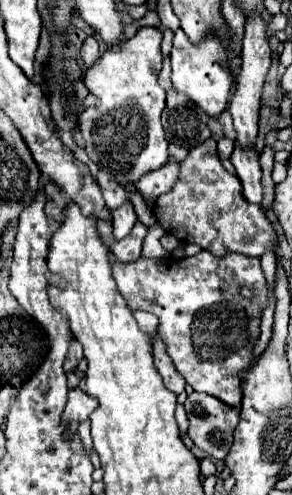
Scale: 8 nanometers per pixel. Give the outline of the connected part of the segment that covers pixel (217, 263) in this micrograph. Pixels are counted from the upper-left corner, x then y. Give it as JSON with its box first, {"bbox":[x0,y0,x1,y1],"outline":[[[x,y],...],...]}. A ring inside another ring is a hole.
{"bbox":[114,252,266,408],"outline":[[[200,252],[192,258],[182,258],[170,262],[168,258],[138,258],[134,262],[114,262],[114,280],[118,290],[128,298],[130,310],[154,312],[160,318],[158,332],[166,342],[166,352],[176,364],[178,372],[196,392],[212,394],[232,408],[242,404],[242,376],[240,372],[248,368],[252,360],[252,346],[260,334],[260,314],[266,306],[266,280],[262,278],[260,258],[250,258],[244,254],[226,254],[222,258],[210,252]],[[240,282],[254,290],[252,302],[242,298]]]}

